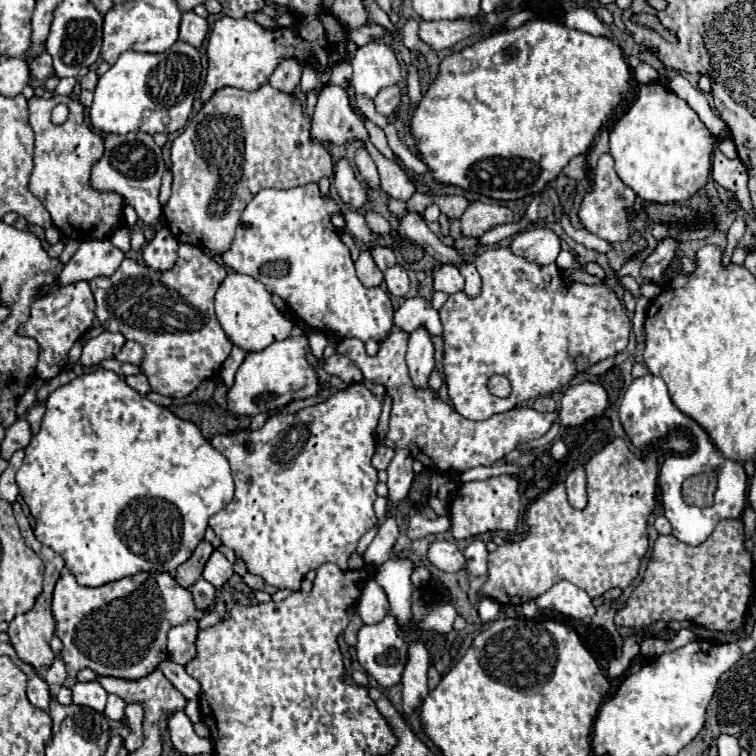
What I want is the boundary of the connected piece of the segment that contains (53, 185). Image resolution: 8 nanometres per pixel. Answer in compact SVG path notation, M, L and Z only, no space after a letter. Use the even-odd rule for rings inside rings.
M68 96L46 98L30 98L30 126L36 136L34 148L34 172L30 176L30 192L46 206L52 216L52 222L60 232L74 240L94 240L108 238L112 230L120 226L120 216L124 208L124 200L116 192L100 192L90 186L92 166L104 154L102 136L90 128L84 118L84 106ZM56 104L66 104L70 116L64 124L54 126L50 122L50 112Z

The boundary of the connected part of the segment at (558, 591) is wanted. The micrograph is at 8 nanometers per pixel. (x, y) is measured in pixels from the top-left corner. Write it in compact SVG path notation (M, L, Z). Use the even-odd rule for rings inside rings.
M566 580L554 584L548 592L538 596L536 604L540 608L550 608L550 610L556 610L564 616L578 618L578 620L592 618L596 614L592 598L582 588L578 588Z

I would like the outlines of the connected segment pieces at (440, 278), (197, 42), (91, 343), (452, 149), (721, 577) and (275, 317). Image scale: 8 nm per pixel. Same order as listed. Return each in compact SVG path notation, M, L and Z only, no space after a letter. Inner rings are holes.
M442 264L434 272L434 290L446 292L446 294L456 294L464 288L464 278L460 270L452 264Z
M186 12L182 14L182 22L180 22L180 42L186 42L194 48L200 48L204 38L208 32L208 22L206 18L194 14L194 12Z
M106 330L100 336L96 336L84 344L80 364L90 368L90 366L100 364L106 358L114 358L120 352L120 348L124 346L124 342L126 342L126 338L122 334L114 334L114 332Z
M528 20L516 30L502 30L496 34L492 33L480 41L474 42L472 46L466 46L460 52L446 56L440 62L438 76L432 80L432 84L428 86L420 104L412 112L410 134L416 140L416 150L418 150L420 160L428 166L430 174L434 176L434 180L438 184L458 186L458 188L468 190L468 192L484 194L492 200L520 200L520 198L526 198L530 194L542 192L546 188L546 184L550 184L562 172L562 168L568 164L570 158L588 152L594 136L598 134L602 124L608 120L612 110L620 104L620 96L628 90L630 80L632 80L632 74L630 74L628 64L624 62L624 54L618 46L612 44L612 40L602 38L602 36L592 36L592 34L586 34L580 30L570 30L564 24L556 24L556 22Z
M722 520L706 542L700 546L688 546L680 540L674 540L672 534L658 536L652 548L652 558L646 566L642 582L632 590L626 606L618 610L618 626L644 628L656 620L696 620L698 626L718 632L740 632L746 624L746 606L752 594L752 556L744 552L744 526L742 520Z
M228 272L226 278L222 280L216 296L214 296L214 302L216 302L218 324L222 326L222 330L230 338L230 342L234 346L242 348L244 352L260 352L268 344L284 340L290 336L292 322L276 310L276 306L270 300L268 290L264 288L264 284L254 280L252 276Z

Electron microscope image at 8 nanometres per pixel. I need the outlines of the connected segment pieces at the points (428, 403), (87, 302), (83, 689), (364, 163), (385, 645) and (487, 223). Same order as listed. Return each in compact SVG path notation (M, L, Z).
M396 330L380 344L380 350L374 356L366 354L364 344L360 340L342 340L336 346L336 354L348 356L360 368L364 380L382 384L386 388L386 394L392 398L390 430L386 434L386 446L394 450L406 448L414 460L420 460L430 470L462 472L476 466L492 466L494 462L502 460L508 452L512 452L518 444L536 440L550 430L556 412L548 414L520 406L494 414L480 422L464 418L454 410L452 404L444 402L438 396L438 392L434 392L430 386L414 388L404 360L406 344L408 344L408 332Z
M74 282L68 286L60 286L58 290L54 290L52 294L36 300L32 304L32 314L28 318L26 324L20 326L20 334L22 336L30 336L40 344L40 360L36 366L36 372L40 378L50 380L56 374L60 374L60 370L64 368L66 360L68 360L68 352L72 348L72 344L86 334L94 324L94 296L90 292L88 282Z
M76 682L72 686L72 704L94 708L96 712L104 710L106 690L98 682Z
M364 148L356 152L356 166L358 166L362 178L366 180L366 184L370 188L378 188L380 186L380 178L378 178L378 172L376 172L376 164L372 162L370 154Z
M388 614L380 624L362 626L358 632L356 656L360 666L382 686L400 682L406 664L406 636Z
M472 202L460 218L460 228L464 236L482 236L486 230L510 224L512 210L497 202Z

